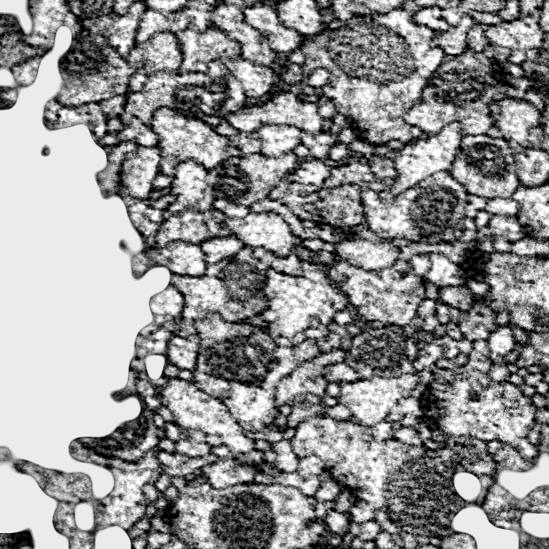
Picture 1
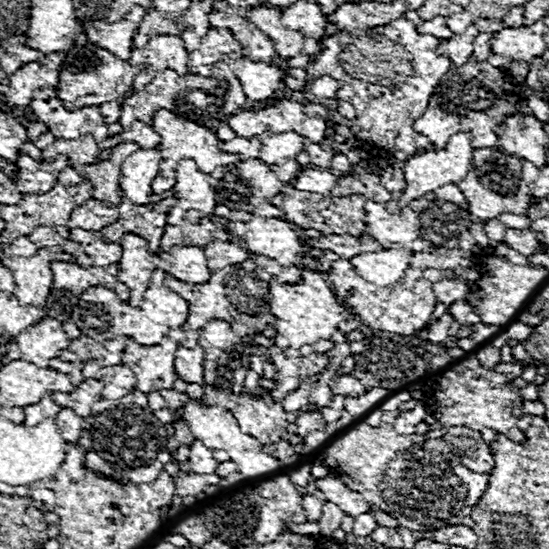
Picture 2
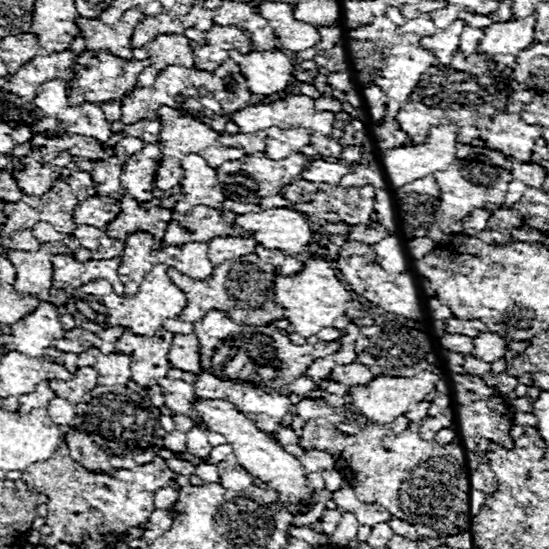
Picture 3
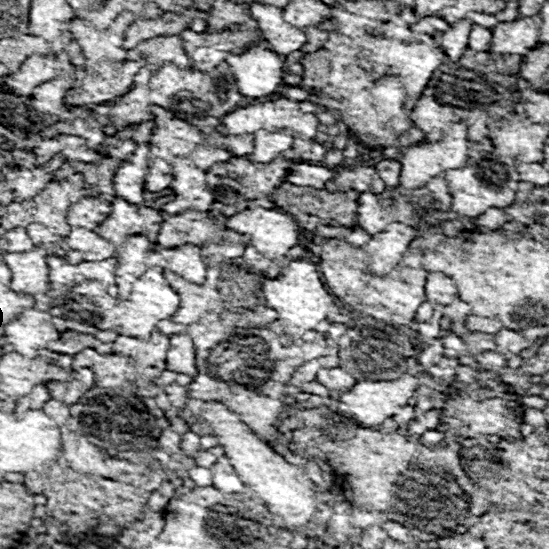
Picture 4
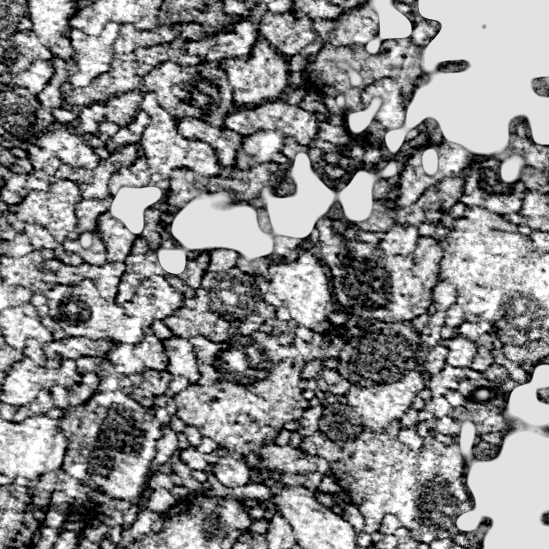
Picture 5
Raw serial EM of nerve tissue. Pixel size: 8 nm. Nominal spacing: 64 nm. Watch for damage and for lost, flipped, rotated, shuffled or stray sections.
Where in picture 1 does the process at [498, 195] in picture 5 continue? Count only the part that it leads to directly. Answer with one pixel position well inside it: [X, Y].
[485, 169]

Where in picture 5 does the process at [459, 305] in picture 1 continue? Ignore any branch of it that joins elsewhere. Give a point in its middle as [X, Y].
[456, 316]

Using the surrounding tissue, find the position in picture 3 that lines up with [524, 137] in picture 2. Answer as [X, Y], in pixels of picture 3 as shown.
[508, 126]

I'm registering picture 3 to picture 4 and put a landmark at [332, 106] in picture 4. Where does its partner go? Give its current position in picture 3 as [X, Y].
[348, 103]

